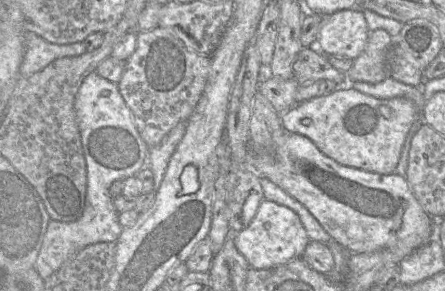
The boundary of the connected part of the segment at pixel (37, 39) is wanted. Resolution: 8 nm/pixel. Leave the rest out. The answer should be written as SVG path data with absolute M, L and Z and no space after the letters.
M24 33L25 51L19 68L20 78L27 78L41 71L52 61L63 57L75 57L87 52L83 42L54 44L37 34Z

